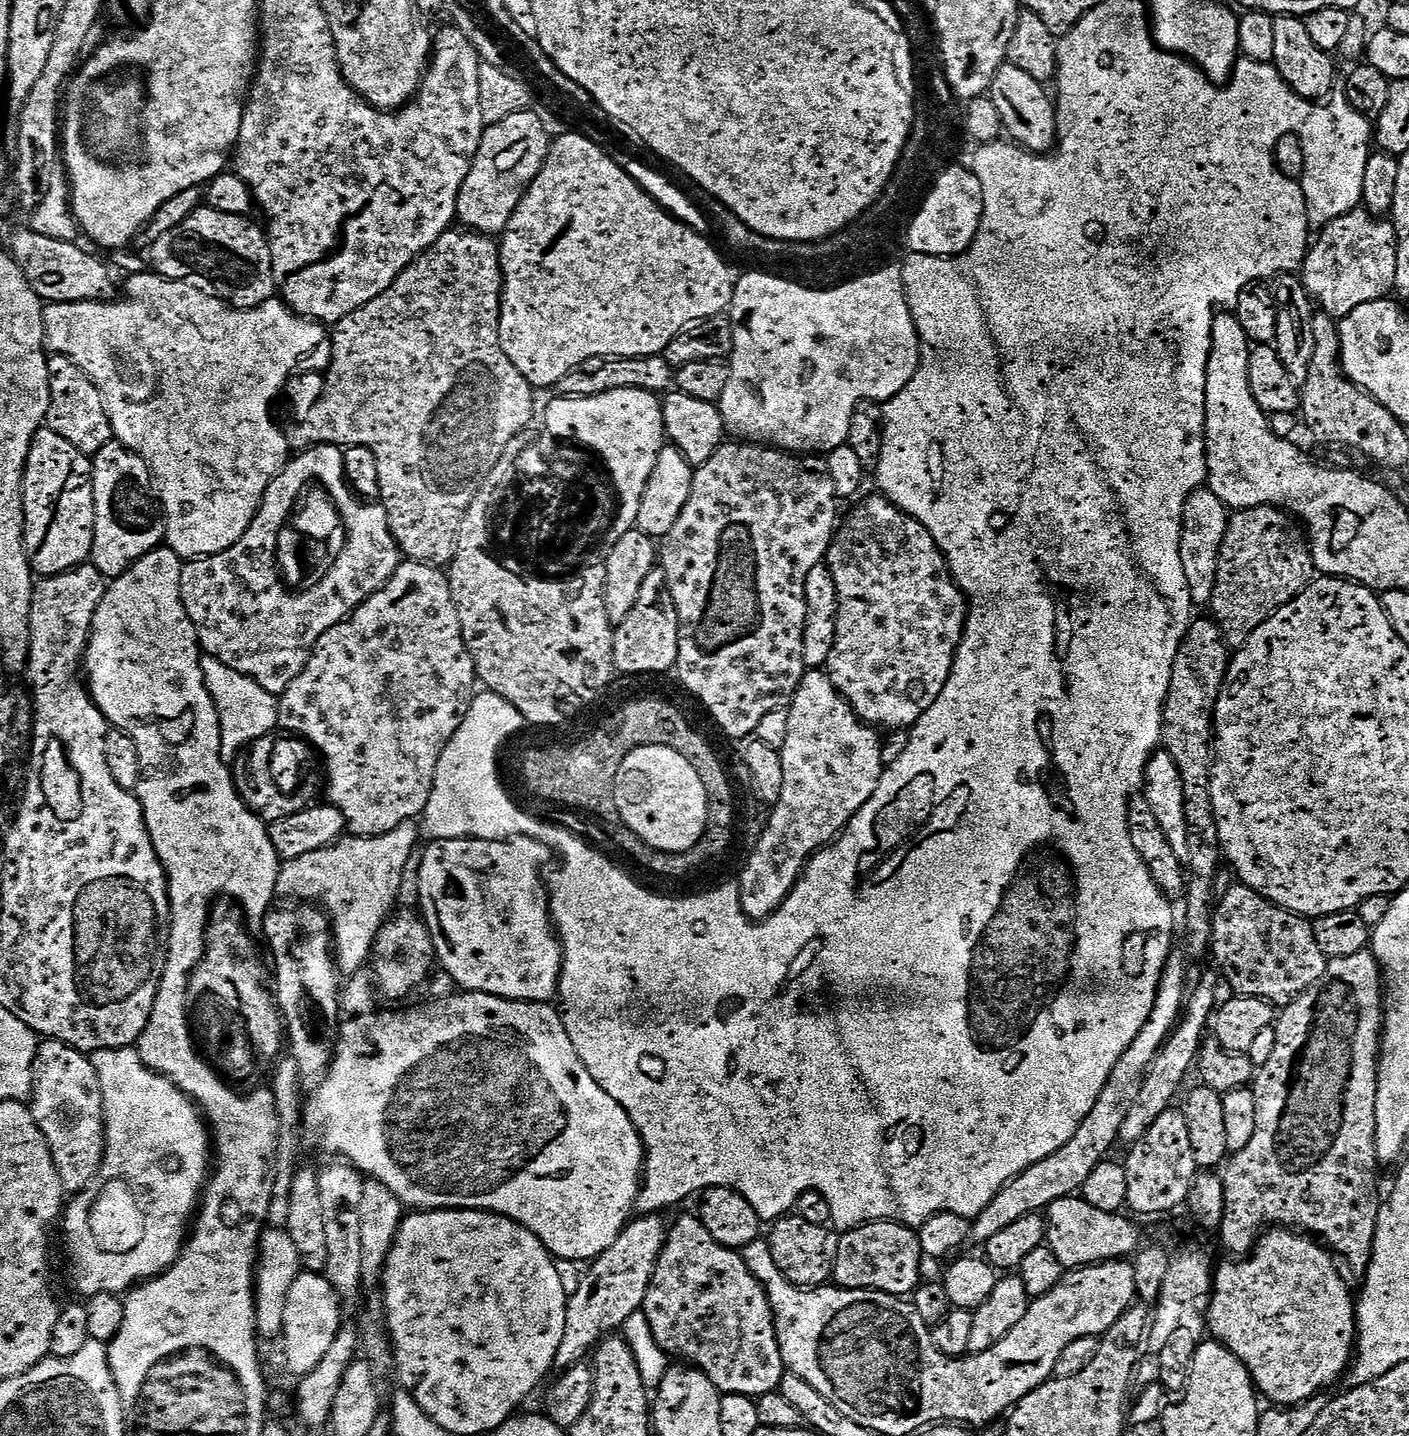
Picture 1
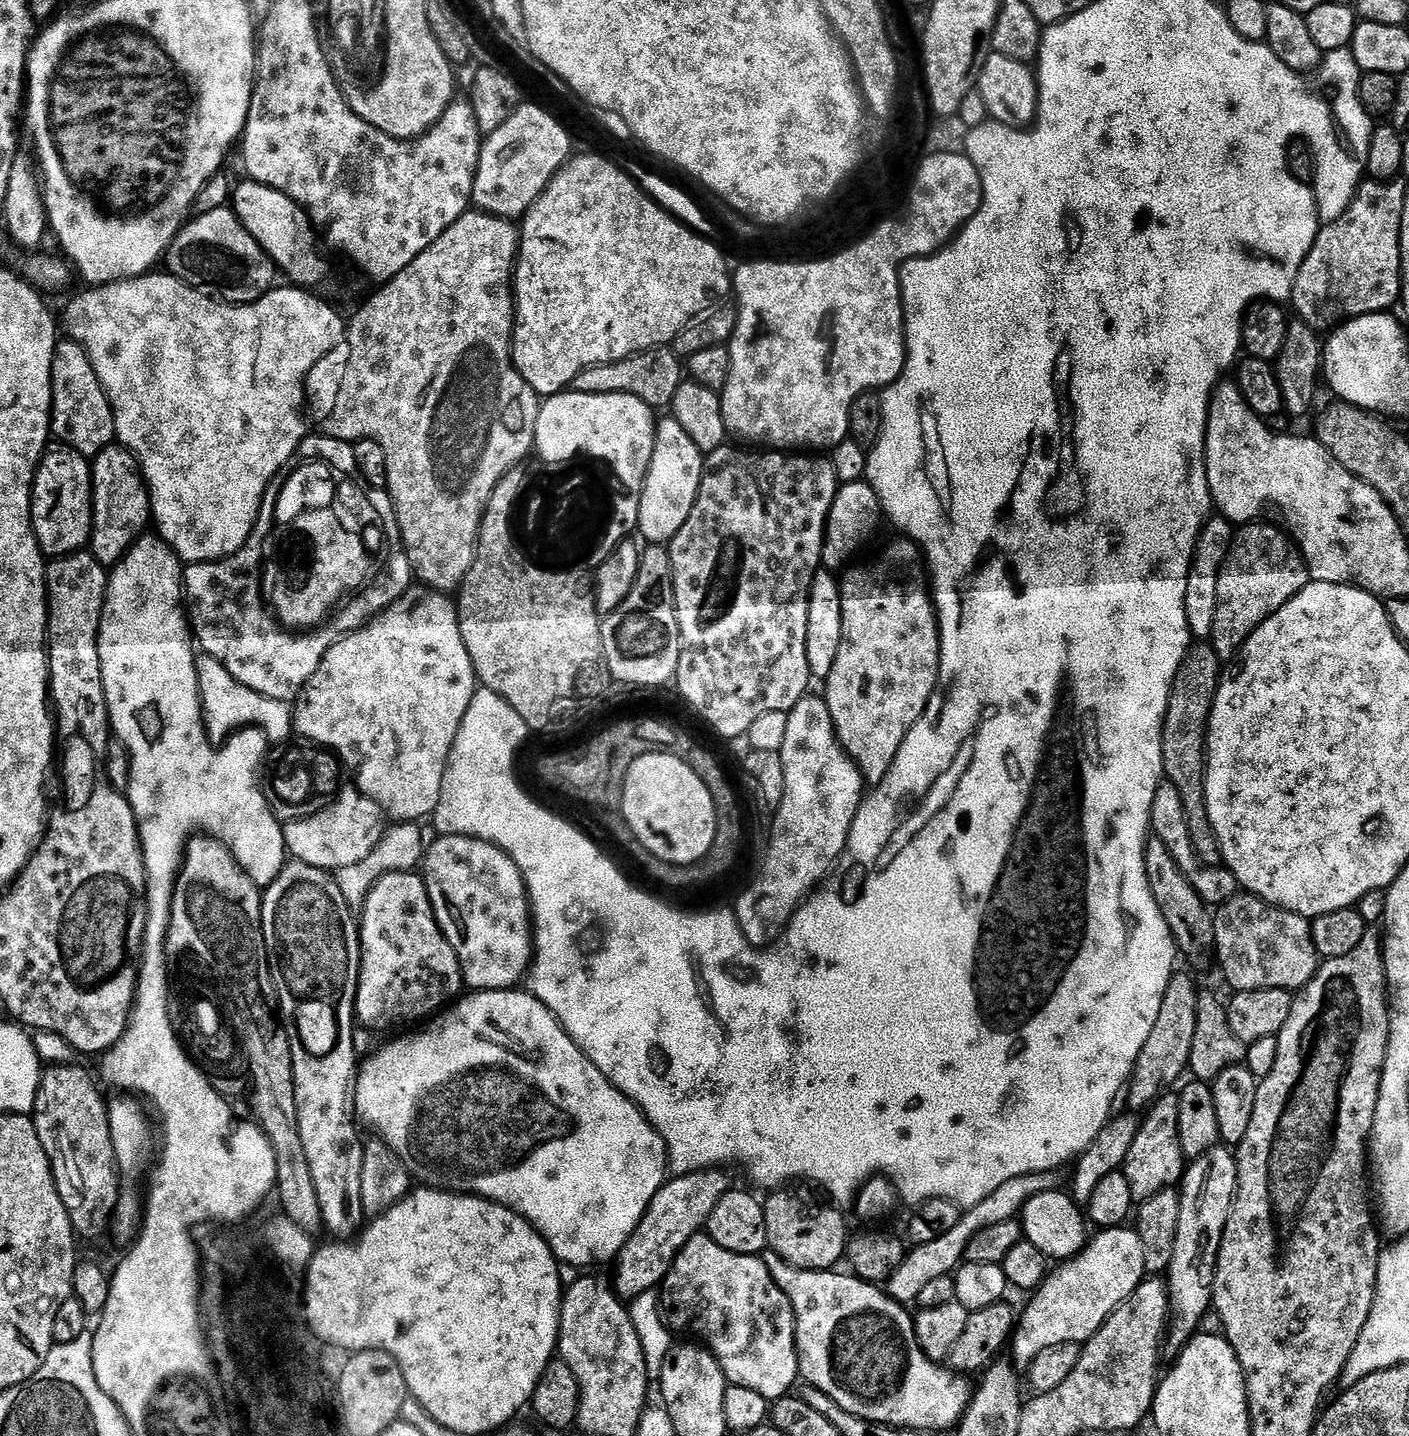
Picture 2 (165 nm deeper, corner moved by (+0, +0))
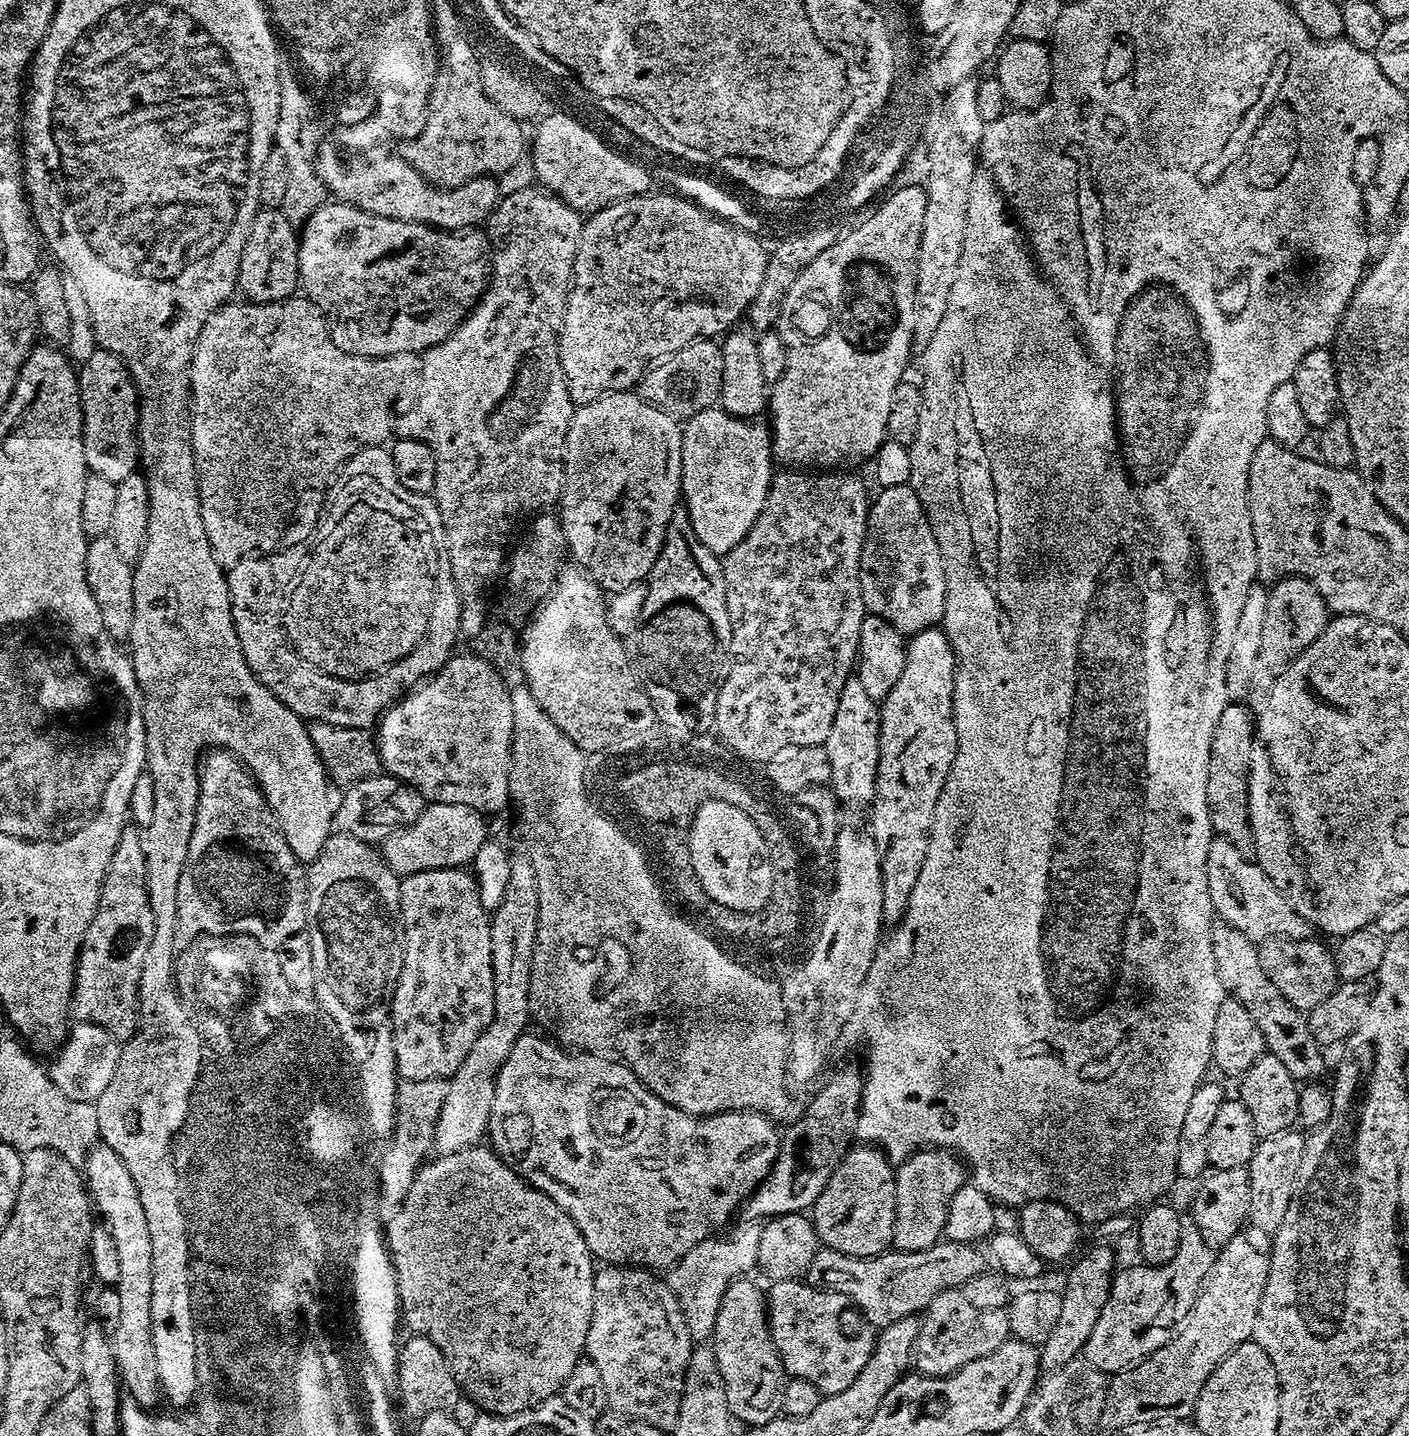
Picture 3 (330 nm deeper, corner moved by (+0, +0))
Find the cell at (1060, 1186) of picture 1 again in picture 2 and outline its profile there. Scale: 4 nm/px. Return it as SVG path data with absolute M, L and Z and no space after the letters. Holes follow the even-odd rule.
M1040 1172L1035 1176L1023 1176L1022 1178L1012 1178L1003 1186L998 1186L990 1198L982 1198L978 1206L967 1209L961 1215L958 1226L954 1230L942 1234L942 1238L934 1238L934 1242L917 1244L905 1255L902 1266L894 1270L894 1274L886 1281L886 1291L897 1303L905 1306L916 1304L918 1294L931 1282L931 1280L950 1276L960 1267L966 1246L970 1246L970 1238L978 1234L978 1230L986 1230L986 1226L994 1226L997 1222L1010 1222L1017 1219L1023 1213L1026 1202L1043 1192L1051 1192L1057 1187L1055 1175L1049 1172ZM913 1251L913 1252L912 1252Z

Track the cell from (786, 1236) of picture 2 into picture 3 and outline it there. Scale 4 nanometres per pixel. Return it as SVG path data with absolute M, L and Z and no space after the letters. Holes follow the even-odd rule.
M856 1146L844 1157L844 1163L834 1170L834 1178L822 1190L810 1219L816 1226L816 1236L827 1251L841 1252L847 1256L878 1256L894 1228L891 1211L884 1212L884 1203L890 1200L876 1184L895 1185L897 1169L883 1151L872 1146Z

